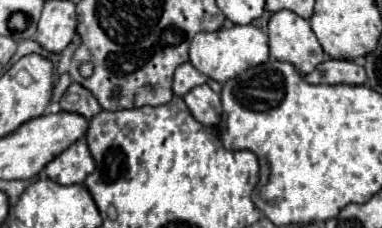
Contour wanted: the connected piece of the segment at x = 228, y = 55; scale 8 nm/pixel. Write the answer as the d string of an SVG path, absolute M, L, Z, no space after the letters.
M253 24L247 26L233 26L233 28L221 28L217 32L199 32L195 34L193 42L191 42L191 50L189 50L189 60L191 64L205 74L211 80L217 82L227 82L239 74L243 74L245 70L267 62L269 58L269 40L267 34L263 30L259 30Z

